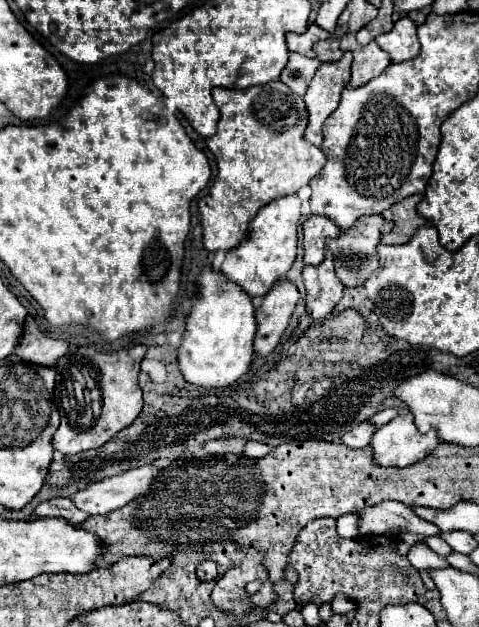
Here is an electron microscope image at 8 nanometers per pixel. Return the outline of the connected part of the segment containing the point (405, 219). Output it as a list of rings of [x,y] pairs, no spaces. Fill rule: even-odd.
[[[417,194],[417,196],[411,196],[411,198],[405,198],[401,200],[399,204],[391,206],[389,210],[383,212],[383,218],[391,220],[395,226],[389,234],[385,234],[381,238],[381,244],[405,244],[413,238],[413,234],[427,224],[425,218],[421,218],[415,210],[415,206],[419,204],[423,196]]]

